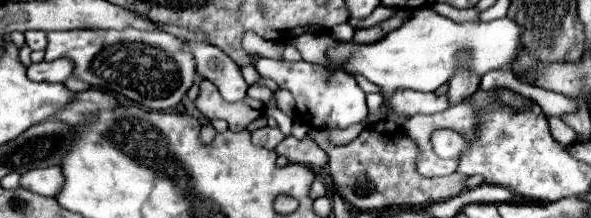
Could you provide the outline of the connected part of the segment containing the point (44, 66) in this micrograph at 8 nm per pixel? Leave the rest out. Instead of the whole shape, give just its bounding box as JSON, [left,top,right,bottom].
[27,58,73,82]

